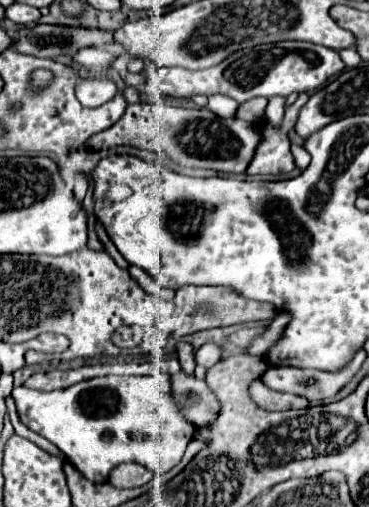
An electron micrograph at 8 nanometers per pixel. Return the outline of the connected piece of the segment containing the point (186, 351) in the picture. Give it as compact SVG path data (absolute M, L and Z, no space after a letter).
M177 342L175 348L177 348L177 354L179 354L181 370L183 370L185 374L193 374L193 370L195 370L195 362L193 362L193 346L187 344L187 342Z

